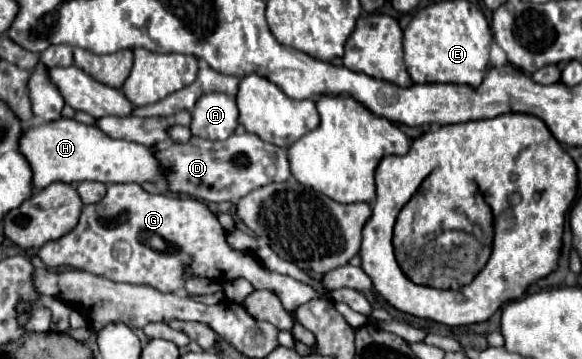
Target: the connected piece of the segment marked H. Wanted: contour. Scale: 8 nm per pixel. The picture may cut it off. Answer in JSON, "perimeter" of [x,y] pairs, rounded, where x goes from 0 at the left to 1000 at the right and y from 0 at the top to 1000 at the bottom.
{"perimeter":[[[115,329],[74,351],[43,357],[33,412],[53,457],[53,474],[60,485],[57,513],[64,529],[84,518],[88,507],[136,513],[146,501],[163,501],[177,513],[266,513],[284,507],[287,490],[277,451],[270,451],[266,412],[218,390],[194,390],[184,373],[177,373],[167,351],[149,351]]]}

